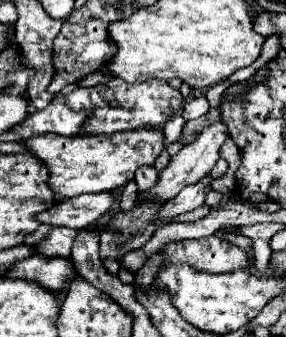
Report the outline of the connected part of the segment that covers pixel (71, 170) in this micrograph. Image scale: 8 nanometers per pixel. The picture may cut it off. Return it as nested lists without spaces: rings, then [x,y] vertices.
[[[140,128],[116,134],[84,134],[84,136],[60,136],[42,134],[26,142],[28,150],[36,154],[48,166],[52,178],[50,186],[58,196],[74,198],[90,192],[108,192],[124,186],[134,178],[136,168],[154,166],[160,152],[166,148],[164,132],[158,128]]]

